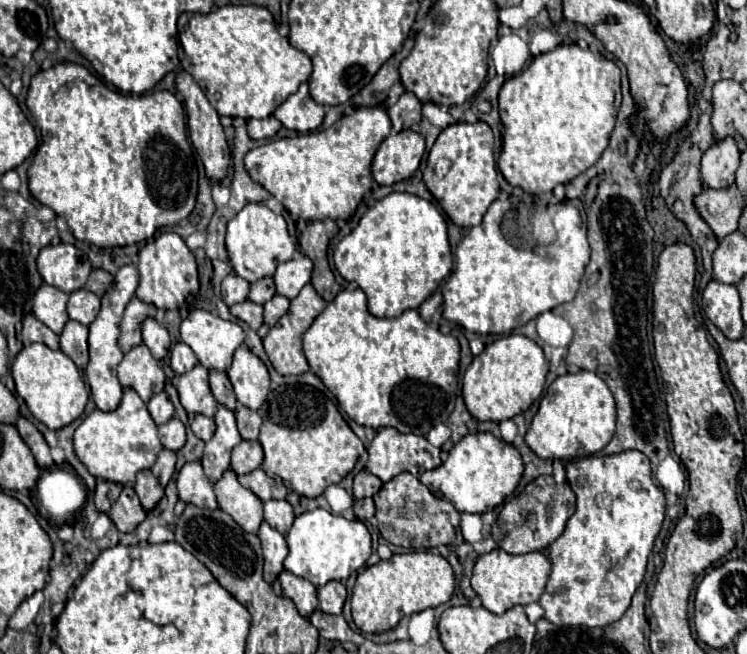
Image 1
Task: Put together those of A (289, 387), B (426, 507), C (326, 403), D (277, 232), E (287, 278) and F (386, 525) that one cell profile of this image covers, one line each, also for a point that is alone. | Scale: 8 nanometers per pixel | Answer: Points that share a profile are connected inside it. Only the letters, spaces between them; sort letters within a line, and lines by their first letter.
A C
B F
D
E

